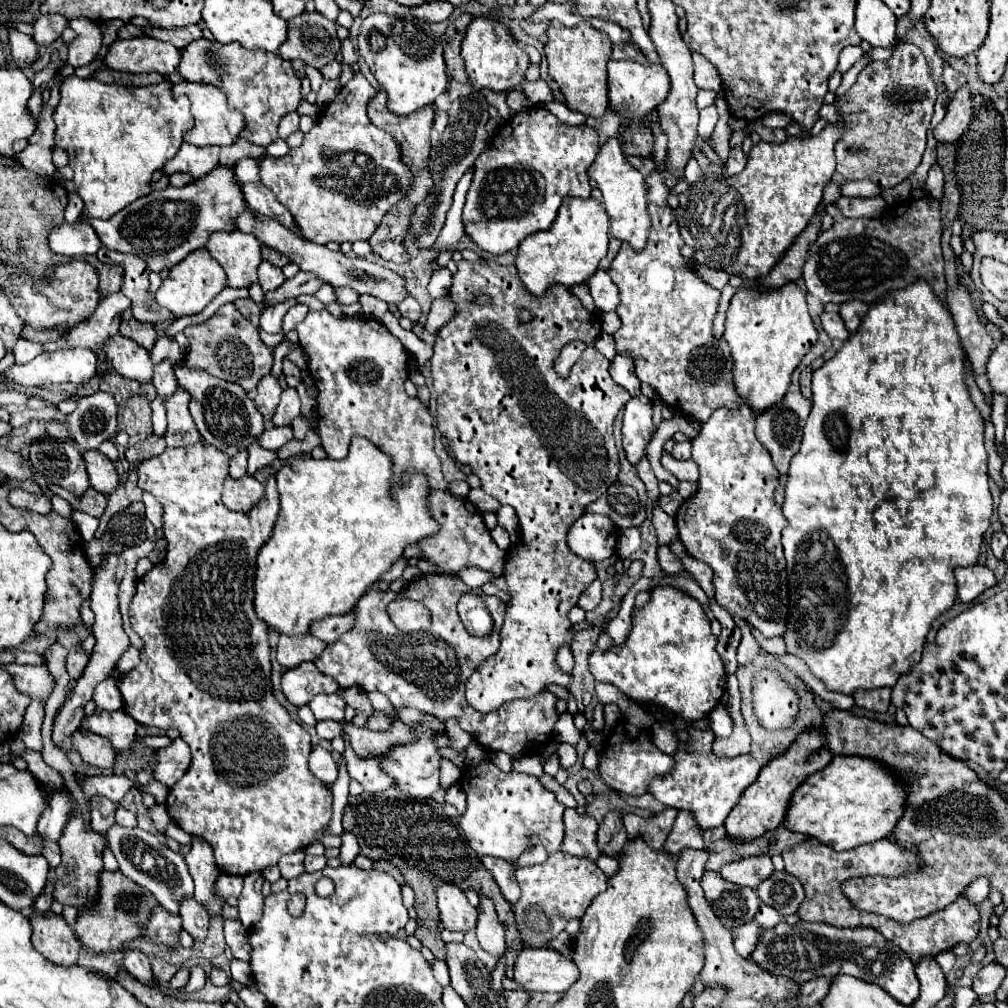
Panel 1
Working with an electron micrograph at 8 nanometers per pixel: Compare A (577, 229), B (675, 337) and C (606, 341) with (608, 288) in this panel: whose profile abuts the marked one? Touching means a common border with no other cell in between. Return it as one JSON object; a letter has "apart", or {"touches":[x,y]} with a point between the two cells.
{"A":{"touches":[591,274]},"B":{"touches":[616,288]},"C":"apart"}

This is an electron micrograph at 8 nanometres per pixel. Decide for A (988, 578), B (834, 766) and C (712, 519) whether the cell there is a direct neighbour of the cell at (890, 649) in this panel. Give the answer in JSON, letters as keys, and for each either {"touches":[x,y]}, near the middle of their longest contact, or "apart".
{"A":{"touches":[955,578]},"B":"apart","C":{"touches":[785,569]}}

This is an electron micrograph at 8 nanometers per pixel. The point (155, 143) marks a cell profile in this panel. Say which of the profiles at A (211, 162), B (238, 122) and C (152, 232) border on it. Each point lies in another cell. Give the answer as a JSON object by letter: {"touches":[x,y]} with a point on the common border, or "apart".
{"A":{"touches":[174,157]},"B":{"touches":[190,108]},"C":{"touches":[115,212]}}

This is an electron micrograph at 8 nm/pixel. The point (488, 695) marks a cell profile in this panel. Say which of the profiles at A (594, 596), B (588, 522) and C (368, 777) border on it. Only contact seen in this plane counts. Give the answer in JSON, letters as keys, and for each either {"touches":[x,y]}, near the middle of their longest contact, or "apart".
{"A":{"touches":[584,590]},"B":{"touches":[570,547]},"C":"apart"}

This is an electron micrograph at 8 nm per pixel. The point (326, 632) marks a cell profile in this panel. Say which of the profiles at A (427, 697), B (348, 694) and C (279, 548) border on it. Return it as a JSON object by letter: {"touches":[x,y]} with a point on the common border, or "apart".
{"A":{"touches":[348,631]},"B":"apart","C":{"touches":[329,616]}}

